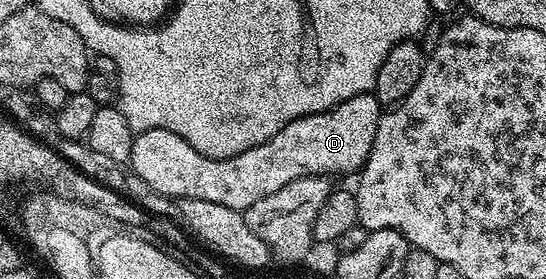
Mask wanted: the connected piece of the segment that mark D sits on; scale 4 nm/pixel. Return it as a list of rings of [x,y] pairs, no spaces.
[[[374,92],[345,99],[336,109],[305,115],[290,121],[273,139],[241,155],[213,159],[183,144],[181,135],[168,129],[144,129],[136,136],[129,162],[133,173],[162,196],[174,199],[208,200],[224,207],[245,211],[257,199],[281,191],[298,177],[327,177],[331,173],[351,173],[362,169],[377,135],[381,116]]]

